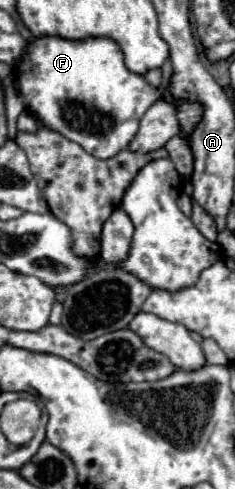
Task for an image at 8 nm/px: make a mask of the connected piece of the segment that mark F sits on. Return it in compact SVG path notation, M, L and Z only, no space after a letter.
M40 37L28 45L28 53L20 61L18 83L26 107L40 117L48 129L54 129L78 143L84 151L100 159L110 159L134 139L142 115L152 103L160 99L156 87L148 85L142 75L130 73L124 65L124 55L120 47L108 37L88 37L84 41L68 41L60 37Z

